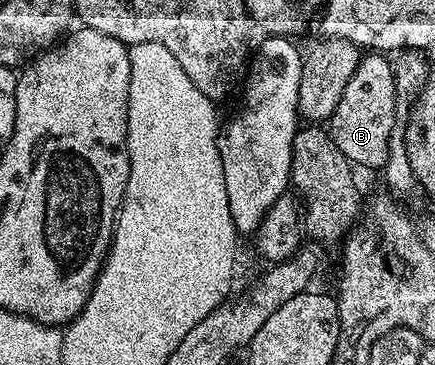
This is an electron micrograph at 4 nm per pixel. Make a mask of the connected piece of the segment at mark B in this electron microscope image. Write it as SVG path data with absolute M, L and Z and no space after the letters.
M366 53L359 58L352 81L344 85L344 97L340 97L340 105L336 105L328 120L328 130L332 141L336 141L336 149L340 149L355 168L382 169L390 160L390 138L396 129L394 118L399 115L391 60L382 53Z

